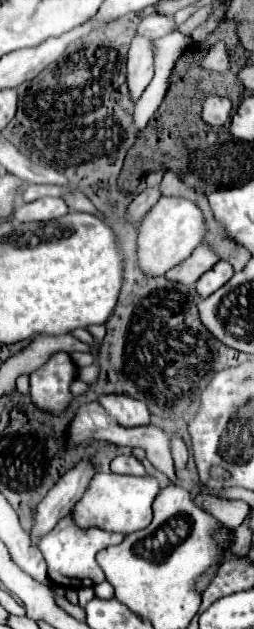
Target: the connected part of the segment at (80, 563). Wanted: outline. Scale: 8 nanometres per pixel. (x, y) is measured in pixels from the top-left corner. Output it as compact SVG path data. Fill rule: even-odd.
M70 513L62 521L58 521L58 525L46 537L40 537L36 545L48 563L48 577L52 583L56 583L64 589L82 589L82 587L94 587L106 579L100 565L96 563L96 553L106 547L120 545L124 537L126 535L122 535L122 533L110 533L110 531L104 531L98 527L82 529L76 525L76 521Z

